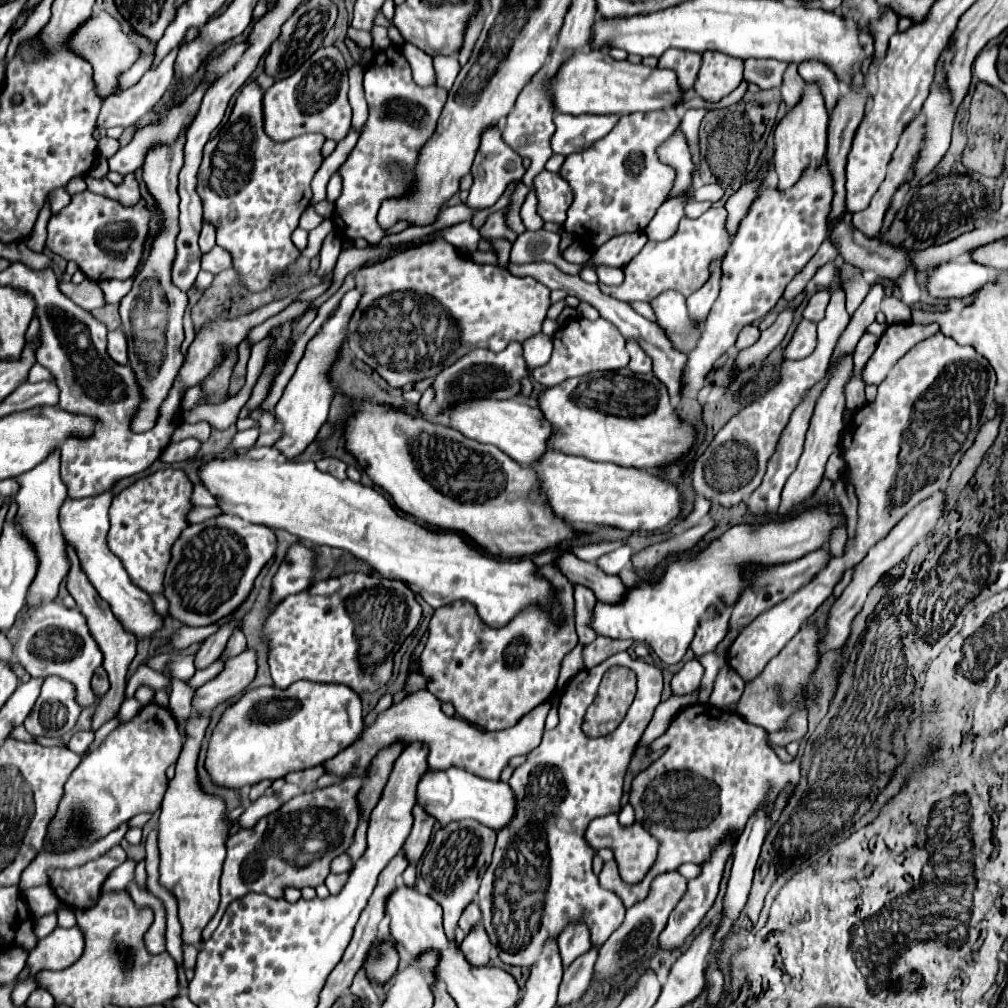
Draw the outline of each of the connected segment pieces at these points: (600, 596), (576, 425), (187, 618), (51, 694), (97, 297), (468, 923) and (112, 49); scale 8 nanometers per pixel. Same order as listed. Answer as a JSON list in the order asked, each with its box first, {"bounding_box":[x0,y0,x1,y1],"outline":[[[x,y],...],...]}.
[{"bounding_box":[557,554,627,604],"outline":[[[573,554],[561,556],[557,564],[573,584],[583,584],[591,588],[599,602],[607,602],[607,604],[623,602],[623,594],[627,594],[627,586],[619,576],[605,574],[597,564],[583,562]]]},{"bounding_box":[537,368,695,468],"outline":[[[619,368],[613,372],[591,372],[579,378],[563,380],[559,386],[541,390],[537,396],[537,404],[553,428],[553,438],[547,440],[549,450],[583,456],[595,462],[613,462],[633,468],[659,468],[681,458],[695,440],[693,428],[681,422],[673,412],[663,382],[659,382],[653,374],[637,374],[629,368]]]},{"bounding_box":[163,516,275,626],"outline":[[[215,516],[183,530],[171,548],[171,562],[163,582],[169,616],[187,626],[209,626],[231,616],[251,594],[261,568],[275,556],[275,530],[235,516]]]},{"bounding_box":[25,676,81,738],"outline":[[[49,676],[43,680],[31,714],[25,718],[25,728],[33,736],[59,738],[75,726],[79,714],[81,708],[75,702],[75,688],[57,676]]]},{"bounding_box":[61,280,105,310],"outline":[[[83,280],[81,284],[63,282],[61,290],[85,310],[95,310],[95,308],[105,306],[105,294],[97,282],[91,282],[91,280]]]},{"bounding_box":[459,902,481,934],"outline":[[[471,902],[471,906],[467,906],[467,910],[463,910],[461,918],[459,918],[459,926],[463,928],[463,931],[467,934],[471,926],[479,924],[481,922],[481,912],[479,912],[479,906],[477,902]]]},{"bounding_box":[71,12,139,98],"outline":[[[97,12],[93,14],[91,20],[87,20],[73,36],[71,40],[71,48],[81,54],[85,60],[91,62],[93,70],[95,70],[95,86],[99,90],[101,98],[107,98],[111,94],[115,94],[115,86],[117,86],[117,76],[125,70],[129,70],[129,66],[139,58],[139,50],[123,36],[123,32],[119,30],[119,24],[115,18],[111,18],[107,12]]]}]

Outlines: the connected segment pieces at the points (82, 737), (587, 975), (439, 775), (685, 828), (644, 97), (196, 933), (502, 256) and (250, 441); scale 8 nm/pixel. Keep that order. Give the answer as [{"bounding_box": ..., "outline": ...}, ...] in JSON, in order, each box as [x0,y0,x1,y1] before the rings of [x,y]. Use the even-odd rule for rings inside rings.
[{"bounding_box":[67,730,93,756],"outline":[[[89,730],[89,732],[75,732],[73,738],[69,740],[67,748],[69,748],[71,752],[83,756],[83,754],[89,750],[91,742],[93,742],[93,732],[91,732],[91,730]]]},{"bounding_box":[557,946,599,1004],"outline":[[[591,946],[587,954],[581,954],[569,968],[565,968],[557,1004],[575,1004],[583,996],[583,992],[591,984],[597,956],[599,956],[599,946]]]},{"bounding_box":[417,768,515,830],"outline":[[[447,768],[447,770],[427,770],[423,774],[423,778],[417,784],[417,804],[443,826],[455,820],[469,818],[493,830],[501,830],[513,818],[515,798],[505,782],[483,780],[463,768]]]},{"bounding_box":[599,704,799,908],"outline":[[[693,704],[683,708],[667,728],[663,736],[659,736],[653,744],[653,748],[665,748],[665,752],[641,774],[635,776],[631,784],[629,802],[635,810],[635,822],[639,822],[655,840],[659,842],[659,858],[655,860],[655,866],[645,874],[643,882],[635,886],[627,886],[619,878],[619,868],[615,860],[609,860],[603,864],[603,870],[599,874],[601,886],[615,892],[619,898],[623,898],[625,908],[631,908],[633,904],[641,902],[647,896],[647,890],[651,886],[651,878],[673,872],[685,862],[703,864],[709,858],[711,848],[719,842],[719,838],[727,836],[731,828],[737,826],[741,832],[747,824],[747,818],[753,814],[755,808],[759,808],[767,800],[767,812],[771,814],[775,798],[787,784],[799,784],[799,762],[781,762],[777,754],[767,746],[765,742],[765,730],[759,726],[753,726],[745,722],[735,712],[723,712],[721,708],[715,708],[711,704]]]},{"bounding_box":[551,50,681,114],"outline":[[[605,50],[573,52],[559,74],[551,78],[551,100],[557,112],[563,114],[633,114],[653,112],[675,106],[681,100],[681,90],[675,80],[675,72],[649,68],[643,64],[631,64],[627,60],[617,62]]]},{"bounding_box":[159,714,231,946],"outline":[[[193,714],[185,722],[187,738],[183,742],[183,750],[175,766],[177,774],[167,786],[159,816],[159,880],[177,896],[179,922],[183,926],[183,942],[193,946],[201,942],[201,930],[207,926],[207,922],[219,906],[219,878],[225,862],[225,842],[229,838],[231,828],[225,800],[203,792],[199,784],[197,758],[209,722],[209,714]]]},{"bounding_box":[489,238,512,269],"outline":[[[504,238],[496,239],[496,240],[489,240],[489,242],[491,242],[495,252],[498,255],[497,266],[502,269],[505,268],[509,262],[512,243],[510,243],[508,240]]]},{"bounding_box":[229,428,259,454],"outline":[[[251,428],[251,430],[243,430],[243,432],[237,432],[235,438],[233,438],[233,442],[231,442],[229,452],[233,454],[237,448],[249,448],[249,446],[253,446],[255,440],[257,440],[257,436],[259,436],[259,430],[255,430],[255,428]]]}]

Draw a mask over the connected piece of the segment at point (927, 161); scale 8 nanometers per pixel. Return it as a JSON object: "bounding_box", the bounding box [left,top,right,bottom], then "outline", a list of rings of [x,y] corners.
{"bounding_box":[915,50,957,182],"outline":[[[947,50],[941,54],[937,62],[935,82],[923,106],[923,114],[927,116],[927,140],[925,140],[921,158],[917,162],[915,182],[919,182],[939,164],[939,160],[945,156],[949,142],[951,142],[951,126],[953,126],[957,110],[951,106],[951,96],[945,88],[945,72],[943,72],[945,56],[949,56]]]}

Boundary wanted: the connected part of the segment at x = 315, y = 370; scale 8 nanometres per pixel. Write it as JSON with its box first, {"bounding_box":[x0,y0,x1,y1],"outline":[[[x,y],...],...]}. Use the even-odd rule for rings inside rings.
{"bounding_box":[273,288,361,460],"outline":[[[353,288],[343,296],[343,300],[339,302],[337,310],[333,312],[333,316],[325,322],[325,326],[321,328],[321,332],[309,340],[305,356],[301,358],[297,372],[293,374],[293,378],[289,380],[281,400],[277,402],[273,414],[277,418],[277,424],[281,424],[281,438],[273,444],[275,450],[279,450],[287,460],[297,458],[315,438],[317,432],[321,430],[323,422],[327,420],[327,412],[329,412],[329,402],[333,396],[333,386],[329,382],[329,368],[335,362],[341,342],[347,336],[347,322],[353,314],[353,310],[357,308],[357,302],[361,298],[361,292],[357,288]]]}

